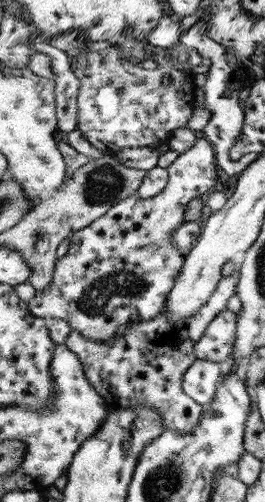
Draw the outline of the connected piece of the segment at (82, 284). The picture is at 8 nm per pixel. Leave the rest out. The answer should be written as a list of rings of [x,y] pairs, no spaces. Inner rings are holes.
[[[197,138],[195,144],[167,167],[168,181],[161,193],[141,199],[137,195],[115,204],[105,216],[99,217],[93,224],[73,232],[67,253],[57,259],[53,284],[50,290],[38,292],[30,301],[30,308],[36,317],[43,319],[59,319],[67,322],[71,330],[78,331],[83,337],[88,337],[97,343],[107,343],[111,337],[120,337],[128,329],[128,325],[143,320],[149,320],[162,312],[166,297],[177,277],[185,267],[186,253],[175,247],[172,233],[181,228],[185,222],[185,210],[189,201],[199,198],[199,195],[212,191],[217,183],[217,167],[215,153],[209,141]]]

